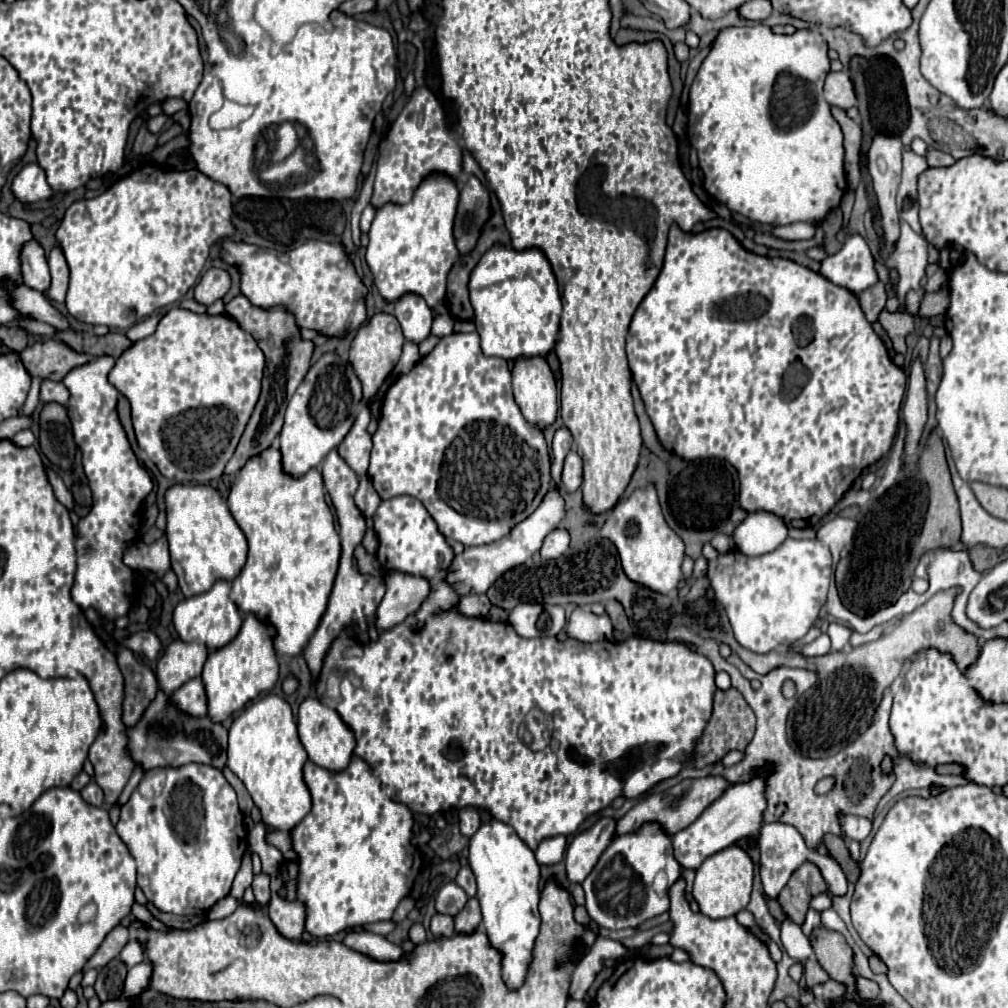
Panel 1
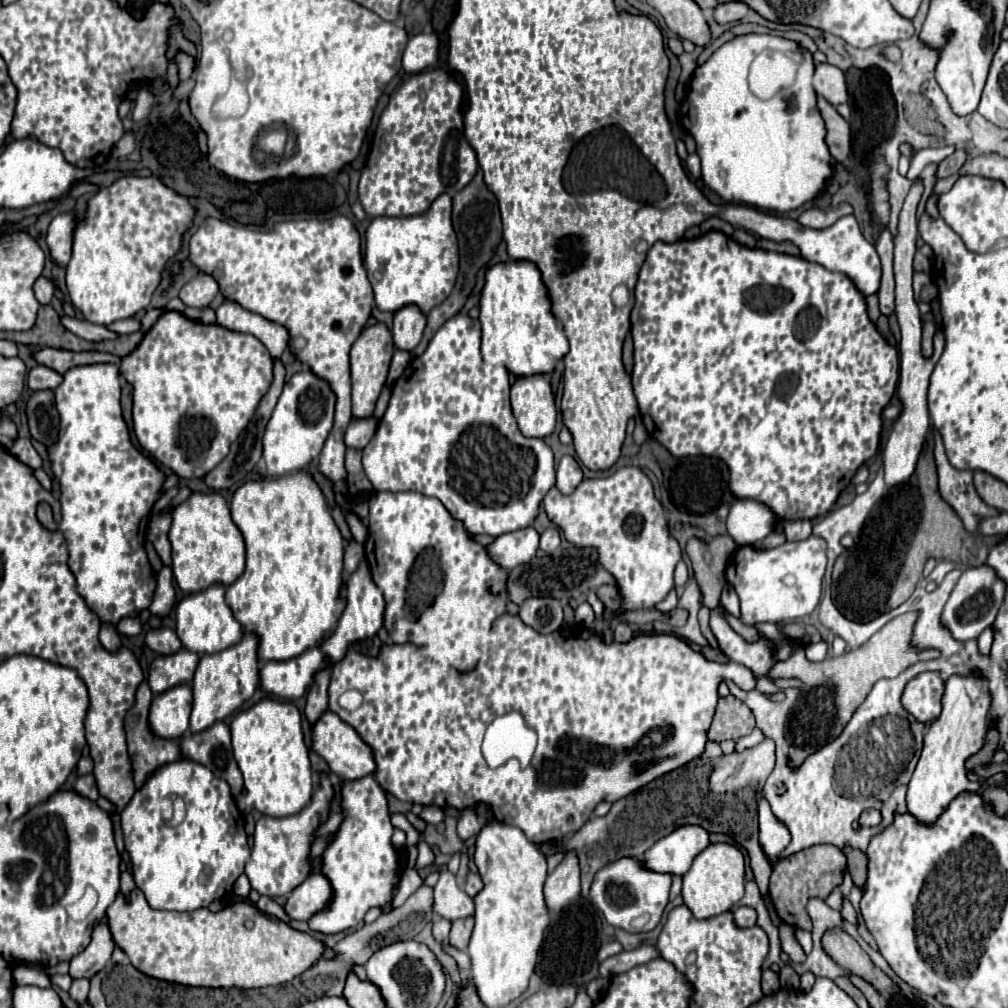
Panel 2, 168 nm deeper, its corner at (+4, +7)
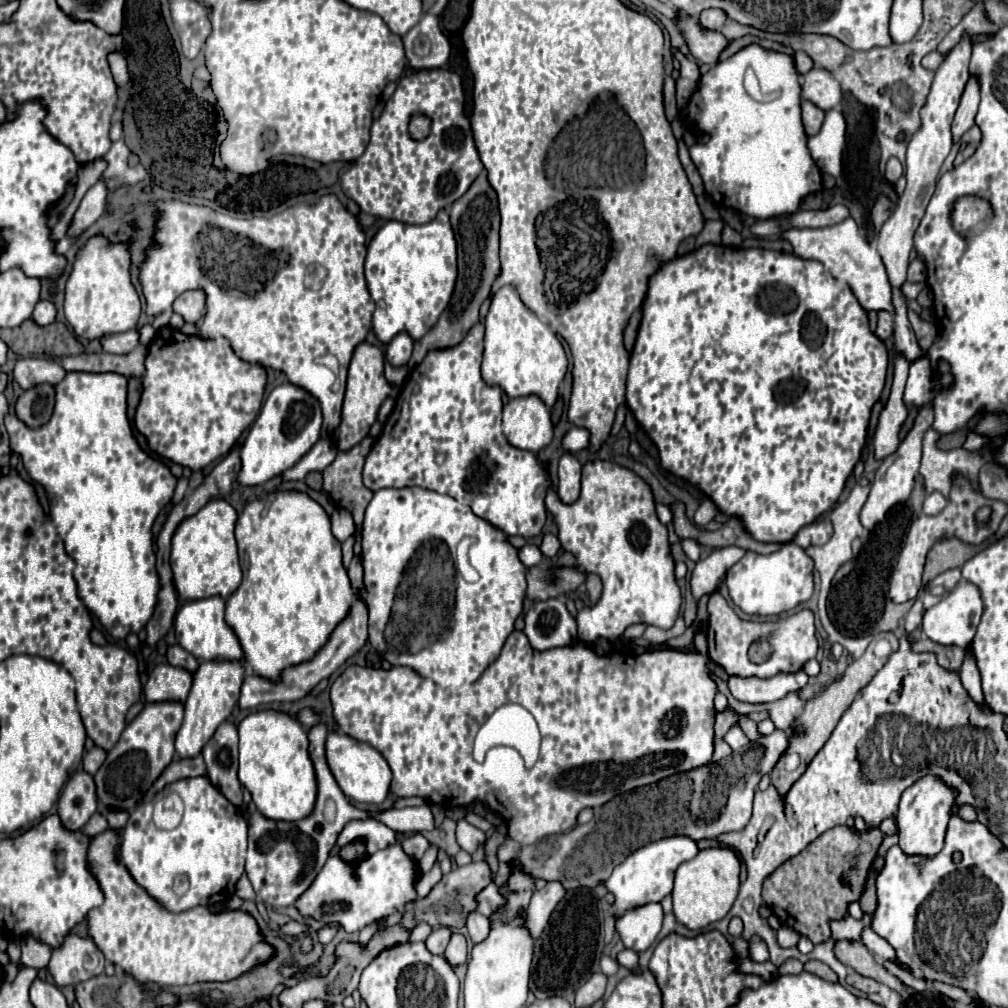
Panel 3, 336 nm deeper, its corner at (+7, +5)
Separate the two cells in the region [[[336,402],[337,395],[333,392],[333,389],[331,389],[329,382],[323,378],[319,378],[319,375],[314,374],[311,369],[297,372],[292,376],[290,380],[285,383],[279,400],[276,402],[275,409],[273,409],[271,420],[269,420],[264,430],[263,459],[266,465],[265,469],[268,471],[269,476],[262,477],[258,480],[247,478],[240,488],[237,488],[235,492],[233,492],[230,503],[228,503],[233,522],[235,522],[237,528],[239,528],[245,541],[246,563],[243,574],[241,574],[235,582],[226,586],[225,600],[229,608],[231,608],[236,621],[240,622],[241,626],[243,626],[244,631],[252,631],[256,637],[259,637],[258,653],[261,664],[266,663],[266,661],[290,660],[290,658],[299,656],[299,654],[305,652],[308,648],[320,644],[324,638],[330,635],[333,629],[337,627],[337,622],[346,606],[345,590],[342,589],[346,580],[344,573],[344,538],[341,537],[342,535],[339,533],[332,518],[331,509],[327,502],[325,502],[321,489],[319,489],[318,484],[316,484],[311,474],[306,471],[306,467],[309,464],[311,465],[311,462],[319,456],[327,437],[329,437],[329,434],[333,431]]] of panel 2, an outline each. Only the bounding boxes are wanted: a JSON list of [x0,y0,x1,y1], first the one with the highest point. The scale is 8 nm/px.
[[263,369,336,477],[225,469,346,664]]

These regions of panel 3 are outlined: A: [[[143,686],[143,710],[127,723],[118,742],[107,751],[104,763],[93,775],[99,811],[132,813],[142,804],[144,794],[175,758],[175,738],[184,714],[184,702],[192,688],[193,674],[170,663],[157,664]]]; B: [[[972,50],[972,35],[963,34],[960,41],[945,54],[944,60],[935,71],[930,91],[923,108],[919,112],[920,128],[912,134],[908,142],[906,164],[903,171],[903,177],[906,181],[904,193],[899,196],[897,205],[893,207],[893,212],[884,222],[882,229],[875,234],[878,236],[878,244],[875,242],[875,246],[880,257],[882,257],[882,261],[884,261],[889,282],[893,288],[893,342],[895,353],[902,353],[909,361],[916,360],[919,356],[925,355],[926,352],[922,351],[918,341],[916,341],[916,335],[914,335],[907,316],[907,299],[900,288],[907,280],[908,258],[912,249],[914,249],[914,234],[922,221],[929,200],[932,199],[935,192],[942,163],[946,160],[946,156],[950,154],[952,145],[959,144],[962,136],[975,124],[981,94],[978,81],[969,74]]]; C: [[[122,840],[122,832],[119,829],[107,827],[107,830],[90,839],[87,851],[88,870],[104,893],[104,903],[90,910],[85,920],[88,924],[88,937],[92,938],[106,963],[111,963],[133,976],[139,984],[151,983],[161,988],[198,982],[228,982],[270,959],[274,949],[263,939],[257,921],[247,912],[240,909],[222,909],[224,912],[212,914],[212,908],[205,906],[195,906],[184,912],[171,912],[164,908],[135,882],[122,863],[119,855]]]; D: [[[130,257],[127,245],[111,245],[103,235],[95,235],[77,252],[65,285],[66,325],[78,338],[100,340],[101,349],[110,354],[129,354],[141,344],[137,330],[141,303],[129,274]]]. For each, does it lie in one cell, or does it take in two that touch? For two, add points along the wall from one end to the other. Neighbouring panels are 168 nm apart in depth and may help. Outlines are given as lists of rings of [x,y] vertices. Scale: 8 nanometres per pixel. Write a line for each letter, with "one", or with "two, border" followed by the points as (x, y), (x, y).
A: two, border (145, 703), (178, 701), (182, 705)
B: two, border (970, 76), (964, 85), (950, 124), (951, 140), (953, 143)
C: one
D: two, border (136, 329), (104, 335), (99, 339)

